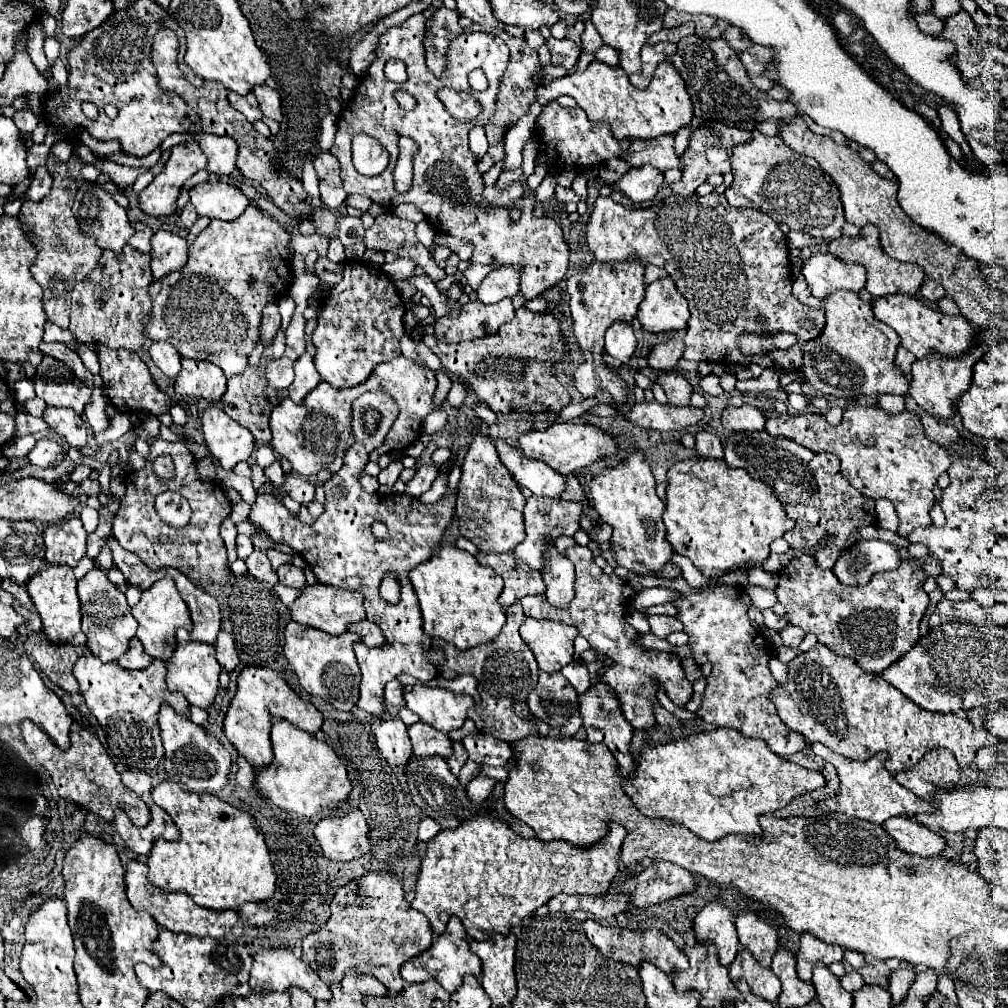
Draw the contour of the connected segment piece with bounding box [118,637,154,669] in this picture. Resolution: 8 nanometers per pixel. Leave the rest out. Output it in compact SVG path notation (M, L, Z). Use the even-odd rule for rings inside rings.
M132 637L130 639L130 649L128 653L124 653L120 659L118 659L118 665L122 665L124 669L146 669L150 663L154 661L154 657L150 657L144 647L140 645L140 639L138 637Z

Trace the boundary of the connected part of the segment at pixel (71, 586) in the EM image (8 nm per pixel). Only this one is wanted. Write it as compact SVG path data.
M44 565L28 583L26 589L34 601L38 615L42 617L42 629L50 641L84 645L86 635L80 629L80 601L76 595L76 577L68 565Z

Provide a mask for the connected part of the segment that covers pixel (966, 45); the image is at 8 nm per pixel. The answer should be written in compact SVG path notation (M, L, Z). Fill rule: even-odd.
M960 11L960 13L944 19L944 31L938 37L952 41L956 45L956 53L952 57L952 63L960 71L962 79L970 81L982 73L982 59L980 59L980 51L978 51L976 25L966 11Z

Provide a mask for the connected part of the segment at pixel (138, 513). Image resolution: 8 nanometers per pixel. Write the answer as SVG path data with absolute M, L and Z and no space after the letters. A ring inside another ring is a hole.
M160 435L148 441L150 455L146 457L146 467L142 471L132 471L124 475L126 495L122 497L122 507L116 513L114 521L114 537L126 549L136 553L150 569L160 567L174 567L182 571L192 583L226 583L230 569L226 565L226 547L220 537L220 523L230 515L230 501L226 499L224 489L214 481L202 481L196 473L194 455L186 449L184 443L164 441ZM170 453L176 465L176 477L168 483L162 483L154 471L152 461L160 455ZM162 491L176 491L180 493L192 507L190 523L184 529L172 529L172 539L168 537L168 527L158 519L154 511L154 499Z

